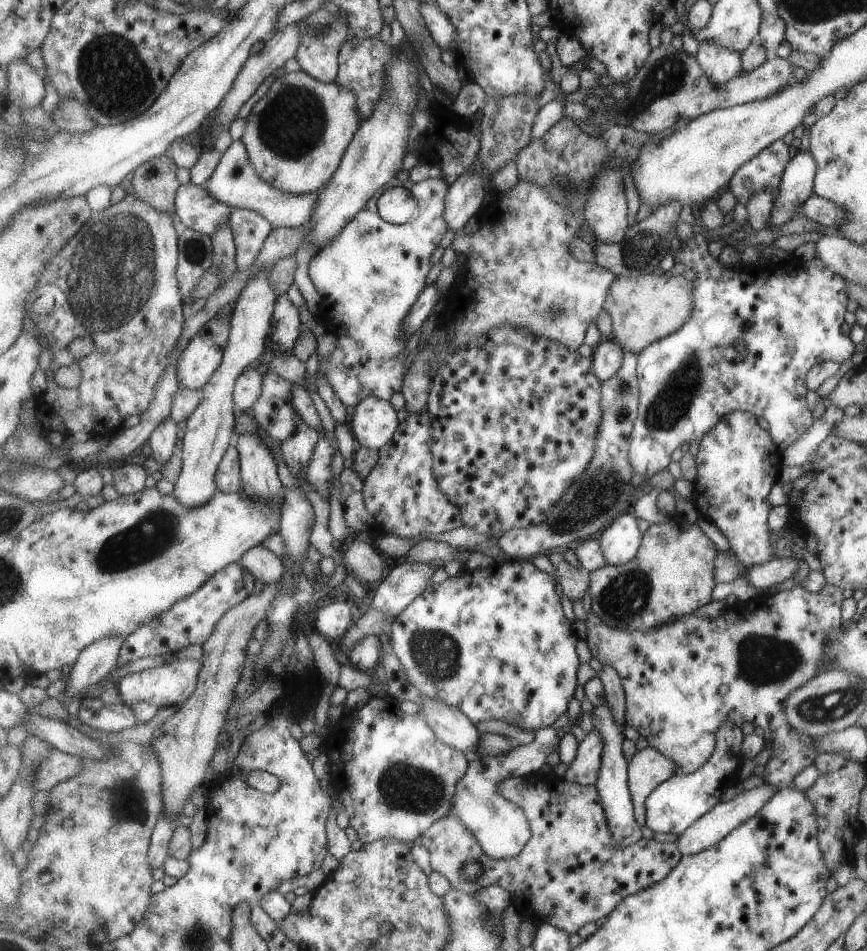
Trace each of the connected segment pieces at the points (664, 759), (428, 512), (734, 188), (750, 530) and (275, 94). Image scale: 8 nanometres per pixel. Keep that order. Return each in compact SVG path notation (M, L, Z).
M648 746L629 760L629 784L634 802L637 822L645 828L647 824L646 800L658 786L676 774L673 759Z
M428 408L422 413L411 413L400 424L396 435L384 447L380 448L380 457L373 472L364 480L364 497L369 512L375 515L375 524L383 528L387 535L403 538L425 536L425 534L443 534L453 528L463 526L461 511L439 488L434 475L434 454L431 452L432 418Z
M779 139L743 165L731 179L729 188L746 208L748 202L766 189L779 192L783 173L790 162L789 145Z
M736 410L731 411L700 440L695 456L697 464L697 496L694 505L699 515L715 523L729 539L732 550L738 555L743 567L754 567L776 558L778 551L773 546L773 534L769 532L769 514L775 504L767 502L769 492L778 482L781 472L782 450L775 444L769 430L763 430L755 414Z
M303 70L284 73L268 92L253 105L248 115L243 142L249 148L250 159L257 172L276 187L293 194L305 194L324 188L338 172L346 150L362 126L358 96L336 80L323 82Z

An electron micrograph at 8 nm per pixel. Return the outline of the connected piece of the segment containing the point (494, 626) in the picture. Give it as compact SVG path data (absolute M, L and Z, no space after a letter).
M508 559L507 563L490 565L486 568L466 570L462 575L448 577L435 586L428 586L403 612L400 612L391 628L391 638L395 654L398 656L403 669L406 670L409 682L423 696L442 700L451 706L460 708L469 718L480 727L488 720L502 720L521 727L524 731L535 731L551 725L558 726L564 720L571 698L577 690L577 670L583 666L577 654L579 636L571 628L569 618L561 606L561 592L555 576L541 572L531 562Z

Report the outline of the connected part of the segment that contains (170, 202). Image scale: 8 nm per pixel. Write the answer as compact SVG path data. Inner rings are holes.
M167 154L144 162L130 177L129 186L131 190L142 198L152 207L159 209L161 212L173 213L175 217L176 194L182 185L178 179L178 164L172 156Z

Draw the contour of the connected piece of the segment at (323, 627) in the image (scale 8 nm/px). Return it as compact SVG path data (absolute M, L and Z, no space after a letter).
M350 601L329 603L320 609L316 616L316 631L337 643L341 636L353 626L355 609Z

